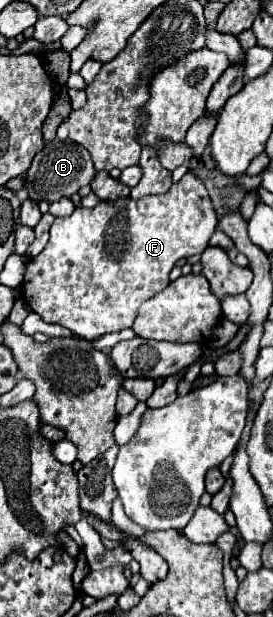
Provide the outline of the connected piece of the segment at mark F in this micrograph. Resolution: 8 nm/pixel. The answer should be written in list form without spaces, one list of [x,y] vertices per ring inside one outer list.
[[[190,172],[178,184],[174,184],[166,194],[160,194],[160,196],[146,196],[146,198],[140,198],[140,200],[122,198],[122,200],[116,200],[116,202],[100,202],[96,208],[76,208],[72,216],[54,220],[54,224],[50,228],[50,240],[48,240],[46,248],[36,258],[32,258],[28,262],[26,276],[24,276],[24,282],[22,282],[22,298],[30,306],[30,310],[36,312],[44,322],[60,324],[60,326],[68,328],[70,332],[74,332],[78,338],[84,338],[84,340],[98,340],[104,334],[118,332],[118,330],[124,330],[124,328],[132,328],[132,322],[136,320],[142,302],[146,302],[148,298],[154,298],[154,294],[158,294],[160,290],[164,290],[170,284],[168,274],[180,258],[190,258],[194,254],[202,254],[208,248],[208,240],[210,240],[214,230],[216,230],[216,214],[214,214],[210,198],[208,198],[208,192],[204,188],[204,182],[198,180]]]

